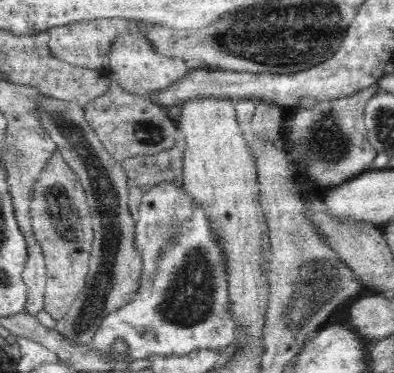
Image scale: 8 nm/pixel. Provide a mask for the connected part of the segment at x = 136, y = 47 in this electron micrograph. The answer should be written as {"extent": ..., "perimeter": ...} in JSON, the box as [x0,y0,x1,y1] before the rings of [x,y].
{"extent":[106,36,187,97],"perimeter":[[[119,36],[109,52],[110,68],[106,75],[112,82],[116,82],[125,92],[139,97],[153,92],[161,92],[175,82],[183,80],[187,75],[186,61],[177,58],[163,58],[151,48],[143,36]]]}

